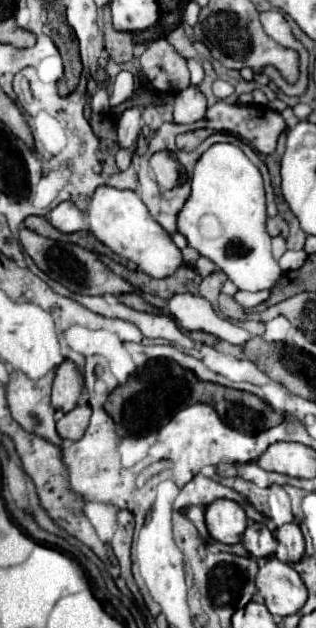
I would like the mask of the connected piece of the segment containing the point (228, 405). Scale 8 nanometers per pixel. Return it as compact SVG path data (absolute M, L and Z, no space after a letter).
M154 359L142 369L134 371L126 385L120 385L110 393L104 407L106 413L114 419L116 433L120 437L144 437L158 431L160 425L168 423L178 413L178 409L184 409L192 403L206 403L214 407L226 425L246 435L258 435L260 431L266 431L284 419L260 397L202 381L190 369L184 369L170 359Z

